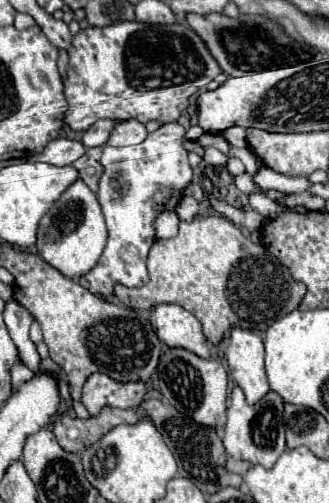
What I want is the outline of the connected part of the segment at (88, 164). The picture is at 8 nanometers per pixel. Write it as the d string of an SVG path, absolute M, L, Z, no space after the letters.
M103 146L89 148L79 160L73 162L73 166L77 168L81 180L83 180L93 192L97 192L97 188L99 188L99 178L101 178L101 174L103 174L103 166L101 166L101 162L99 162L101 152L103 152Z

